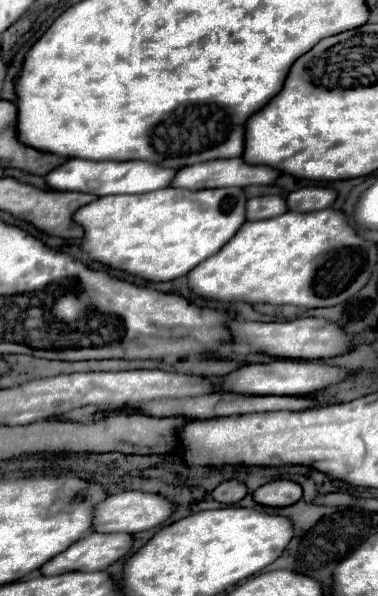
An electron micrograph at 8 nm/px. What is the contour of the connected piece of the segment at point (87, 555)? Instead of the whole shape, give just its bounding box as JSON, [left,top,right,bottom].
[40,533,132,575]

